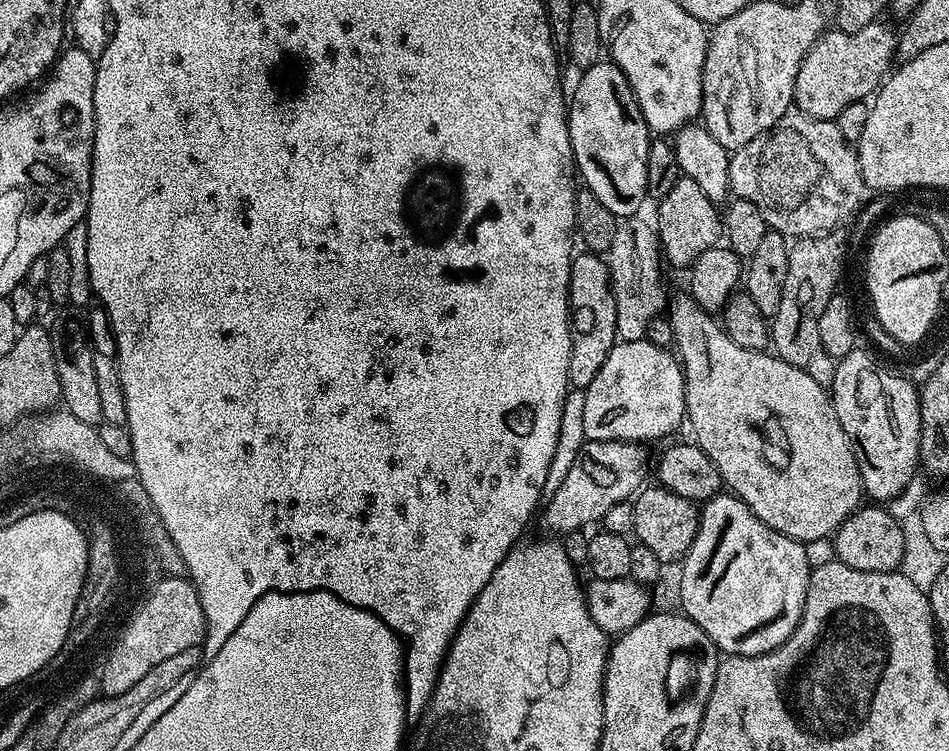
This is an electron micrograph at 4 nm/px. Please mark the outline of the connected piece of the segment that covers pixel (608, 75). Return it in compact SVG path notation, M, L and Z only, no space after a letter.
M601 59L598 64L591 64L583 69L576 89L571 89L568 109L568 133L572 143L572 159L575 171L582 181L583 187L593 192L594 196L610 210L617 218L632 218L648 200L648 187L646 186L646 158L650 143L650 129L648 123L642 118L642 110L634 98L634 90L622 74L617 64L611 59Z

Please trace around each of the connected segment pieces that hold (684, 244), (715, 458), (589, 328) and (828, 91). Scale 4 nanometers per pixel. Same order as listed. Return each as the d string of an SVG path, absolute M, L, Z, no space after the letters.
M681 175L678 182L674 182L674 190L666 194L666 198L659 201L654 219L654 227L658 233L660 250L665 261L668 260L676 268L691 269L692 263L706 250L717 247L722 240L722 212L717 201L706 198L702 194L698 182L694 178Z
M691 295L676 296L673 300L671 297L666 308L666 319L668 319L672 327L675 351L682 361L684 407L686 409L687 423L689 425L692 423L692 432L696 435L693 436L694 443L708 455L710 462L714 462L714 466L718 470L721 481L726 485L727 491L731 495L737 496L762 522L766 522L766 526L778 530L778 534L786 534L791 540L801 541L808 546L812 546L815 540L824 540L827 536L829 539L862 504L862 500L860 500L862 485L860 483L860 471L856 462L856 450L838 422L836 411L832 408L832 397L829 389L825 385L823 388L811 376L811 371L808 368L790 366L790 362L780 359L775 354L769 354L767 351L755 352L738 346L738 342L734 342L734 338L730 338L717 321L716 324L712 321L715 319L709 313L700 309L698 302L692 299Z
M584 250L581 253L581 256L579 253L572 257L568 283L568 311L572 333L568 383L576 390L588 388L590 382L594 382L594 374L602 370L602 362L606 362L610 350L618 342L614 294L608 265L595 252Z
M877 22L857 32L831 30L825 36L823 33L800 63L795 107L816 120L835 120L846 106L867 101L889 75L888 66L894 62L897 37L882 25Z

